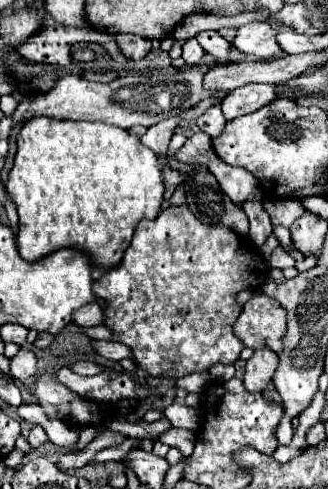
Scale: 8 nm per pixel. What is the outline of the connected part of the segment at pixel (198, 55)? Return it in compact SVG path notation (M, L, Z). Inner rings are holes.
M195 38L187 40L183 44L183 60L187 62L187 66L199 66L205 58L205 50L199 46L199 42Z

